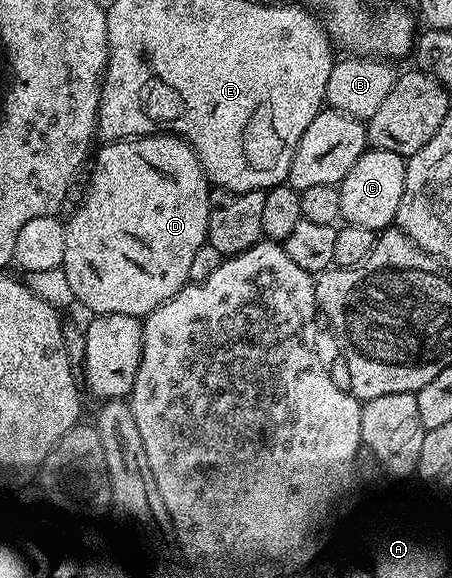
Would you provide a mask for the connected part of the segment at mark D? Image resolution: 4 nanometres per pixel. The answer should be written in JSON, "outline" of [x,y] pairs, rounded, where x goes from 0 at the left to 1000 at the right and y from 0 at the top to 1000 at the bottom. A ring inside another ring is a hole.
{"outline":[[[374,234],[376,237],[288,237],[281,244],[270,244],[272,240],[243,240],[232,246],[235,253],[215,265],[206,273],[208,279],[208,301],[199,306],[199,322],[190,327],[190,343],[173,355],[173,363],[157,372],[153,379],[144,384],[144,407],[146,407],[146,426],[142,427],[142,441],[135,464],[144,467],[146,479],[155,486],[155,493],[164,502],[166,509],[175,516],[179,512],[199,528],[219,528],[215,533],[226,538],[308,538],[305,535],[321,536],[325,531],[347,531],[358,526],[358,522],[372,519],[383,507],[392,507],[405,493],[414,491],[423,484],[425,474],[420,474],[420,464],[429,458],[429,450],[438,445],[438,436],[447,431],[447,422],[454,426],[460,417],[460,405],[465,400],[465,330],[469,325],[469,315],[456,303],[454,292],[447,291],[447,284],[438,280],[438,266],[429,263],[429,258],[420,253],[418,244],[405,240],[394,234]]]}

